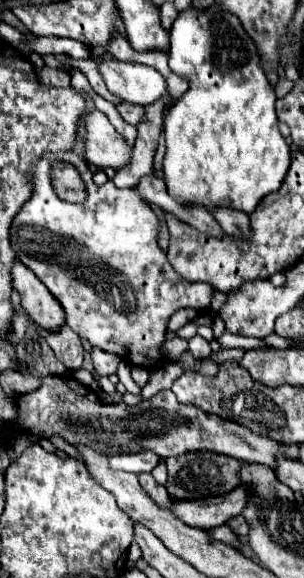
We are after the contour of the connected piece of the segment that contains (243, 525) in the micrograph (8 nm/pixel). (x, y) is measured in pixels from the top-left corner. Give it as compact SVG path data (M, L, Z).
M241 516L231 518L227 524L231 526L231 530L233 530L237 536L247 536L247 534L249 534L249 524L247 524L247 520L241 518Z

